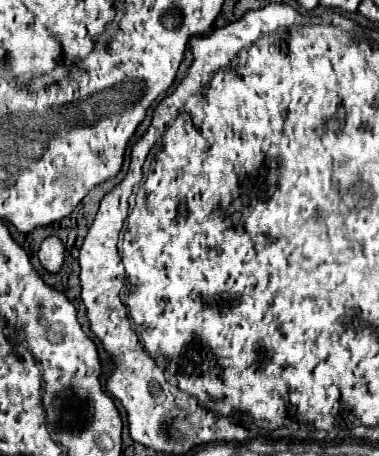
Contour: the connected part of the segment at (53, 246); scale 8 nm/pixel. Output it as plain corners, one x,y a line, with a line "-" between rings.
49,236
43,240
39,250
39,260
47,272
59,272
63,264
63,256
65,256
65,248
57,236

